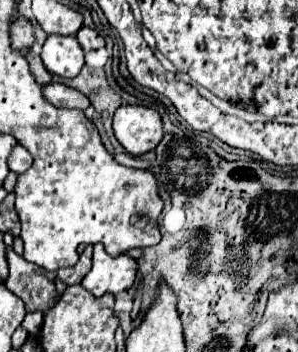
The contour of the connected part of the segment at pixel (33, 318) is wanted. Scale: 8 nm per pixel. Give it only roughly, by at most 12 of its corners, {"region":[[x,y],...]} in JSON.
{"region":[[27,313],[21,325],[29,333],[37,333],[43,315]]}

